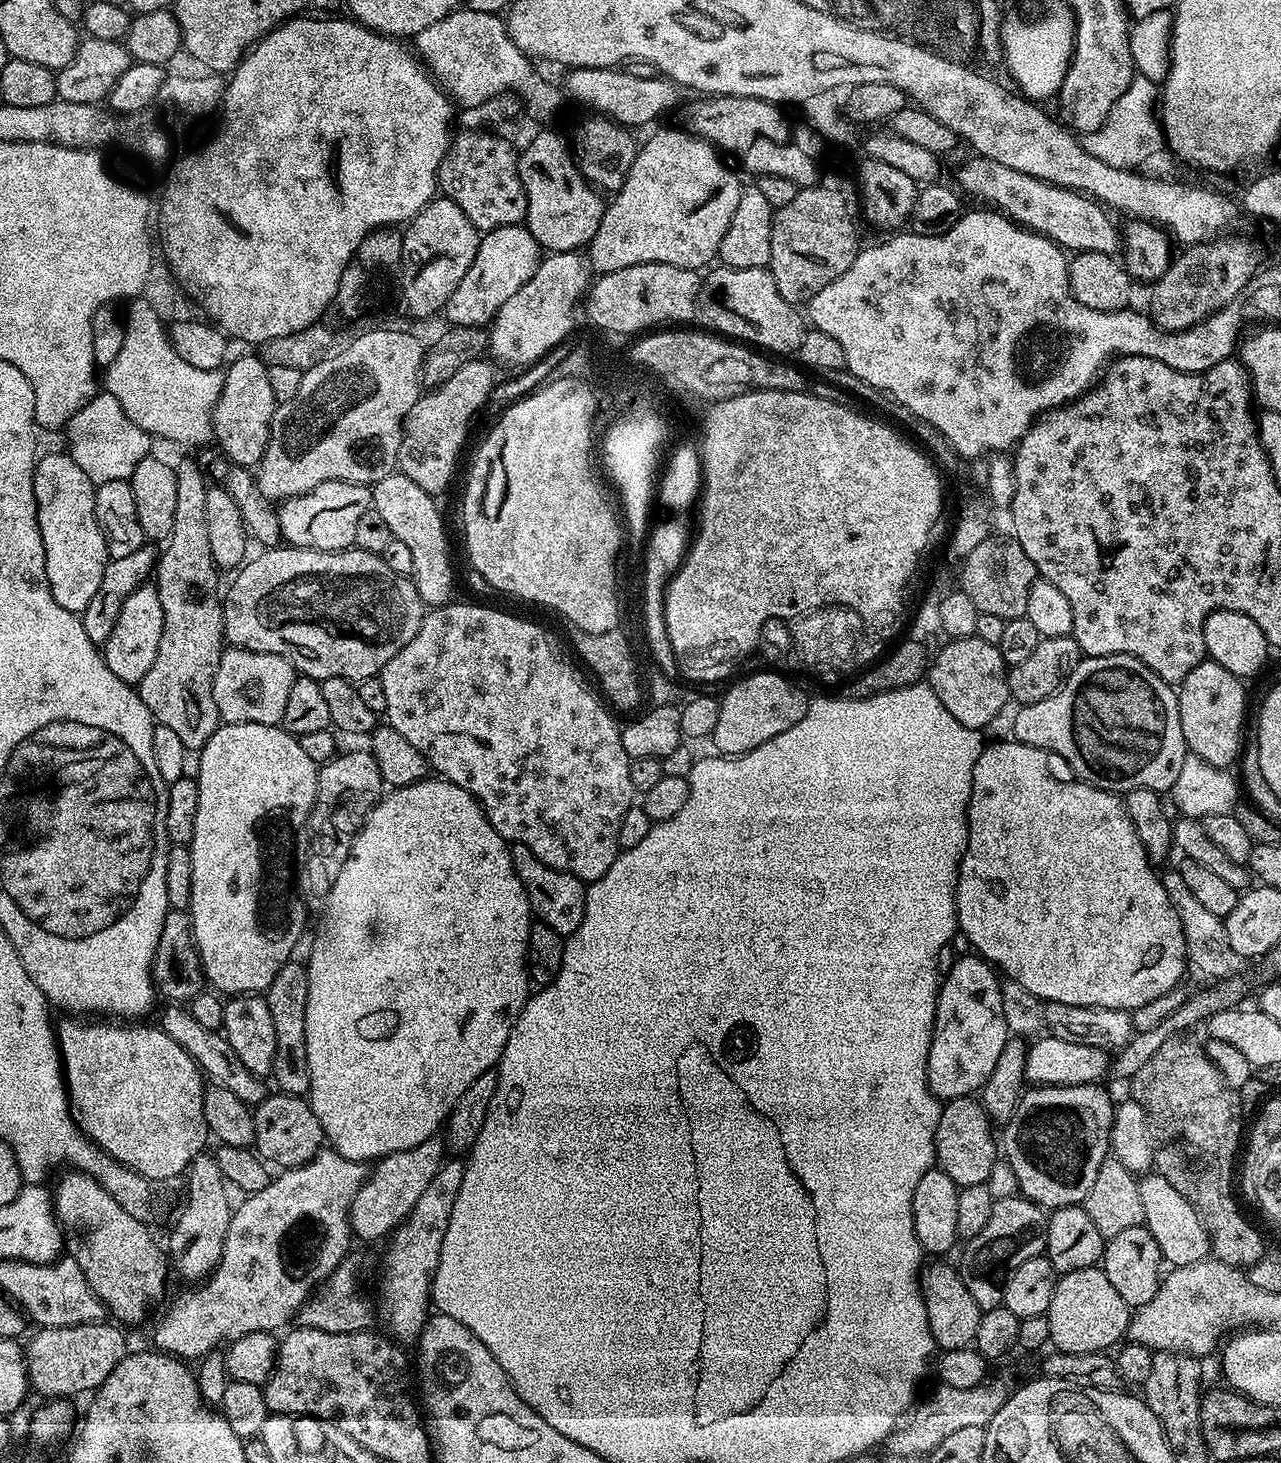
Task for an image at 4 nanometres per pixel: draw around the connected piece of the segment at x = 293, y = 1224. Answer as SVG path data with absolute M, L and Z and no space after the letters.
M321 1150L309 1164L303 1164L297 1168L285 1168L279 1174L273 1175L268 1181L268 1185L262 1190L245 1195L244 1200L239 1205L235 1205L230 1230L226 1234L226 1242L222 1246L222 1258L216 1271L212 1272L196 1289L186 1290L180 1293L169 1306L168 1310L159 1318L154 1326L152 1338L155 1344L162 1350L180 1356L182 1358L203 1359L209 1352L215 1351L222 1344L237 1340L250 1333L270 1332L275 1333L276 1328L283 1329L287 1320L291 1321L303 1304L308 1301L309 1296L316 1291L317 1287L324 1283L331 1276L332 1271L344 1260L350 1251L348 1243L354 1240L354 1233L351 1224L348 1223L348 1207L352 1204L352 1199L356 1191L364 1185L370 1171L367 1163L358 1160L347 1160L342 1158L342 1154L331 1150Z

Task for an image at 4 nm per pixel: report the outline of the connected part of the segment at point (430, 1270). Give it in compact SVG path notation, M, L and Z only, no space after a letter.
M460 1158L445 1159L434 1182L426 1186L414 1210L404 1219L403 1224L391 1233L387 1241L389 1244L384 1252L384 1277L380 1280L378 1320L388 1327L387 1335L393 1341L415 1341L429 1318L432 1277L436 1274L442 1238L446 1238L446 1226L450 1222L454 1202L458 1199L458 1190L462 1190L464 1165L465 1161Z

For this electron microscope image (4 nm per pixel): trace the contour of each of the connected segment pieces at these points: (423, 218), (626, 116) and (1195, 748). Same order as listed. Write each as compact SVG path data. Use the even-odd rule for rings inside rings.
M440 194L433 198L421 212L403 229L403 256L398 265L400 272L400 296L404 299L404 308L412 316L432 316L443 313L450 294L454 294L454 286L462 282L466 270L470 270L470 262L474 262L474 254L478 254L481 231L462 214L462 206L458 206L447 195Z
M623 67L615 68L568 68L566 90L580 104L592 104L593 113L615 120L629 130L637 130L643 124L652 124L659 116L672 112L682 95L673 80L661 78L638 78Z
M1205 658L1201 664L1194 666L1194 670L1190 670L1190 674L1186 674L1186 678L1178 685L1182 734L1189 753L1202 758L1215 768L1235 765L1242 752L1242 733L1246 725L1244 725L1244 688L1240 684L1243 684L1241 677L1230 674L1230 670L1218 666L1218 662Z

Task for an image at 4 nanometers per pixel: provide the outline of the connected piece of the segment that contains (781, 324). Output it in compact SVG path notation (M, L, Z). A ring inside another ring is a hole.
M715 268L708 277L703 277L700 285L699 315L704 315L717 333L737 342L755 346L768 354L795 353L805 334L806 324L802 316L800 321L794 305L778 294L771 271L768 268Z

